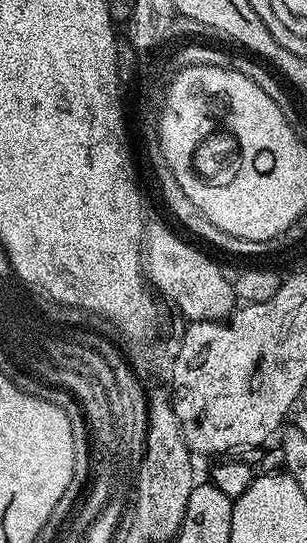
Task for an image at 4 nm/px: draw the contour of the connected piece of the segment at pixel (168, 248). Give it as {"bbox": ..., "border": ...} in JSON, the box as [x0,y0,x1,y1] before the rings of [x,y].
{"bbox":[144,224,236,321],"border":[[[151,224],[144,238],[144,261],[150,264],[150,270],[145,272],[149,284],[159,294],[163,293],[180,312],[191,321],[224,321],[236,308],[236,298],[231,278],[222,274],[222,269],[206,253],[201,253],[194,245],[181,241],[170,229],[162,225]]]}

